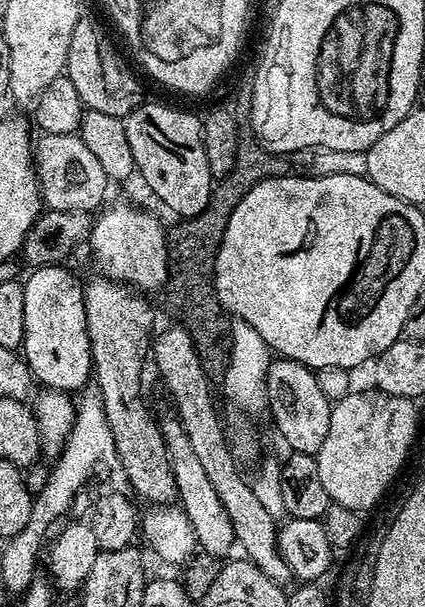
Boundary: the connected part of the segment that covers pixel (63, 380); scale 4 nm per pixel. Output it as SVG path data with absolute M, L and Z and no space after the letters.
M67 266L34 267L29 271L29 279L24 280L23 358L33 372L34 380L42 388L74 393L77 390L80 392L86 386L85 382L90 382L93 358L87 333L85 289L82 280L77 280L65 267Z

